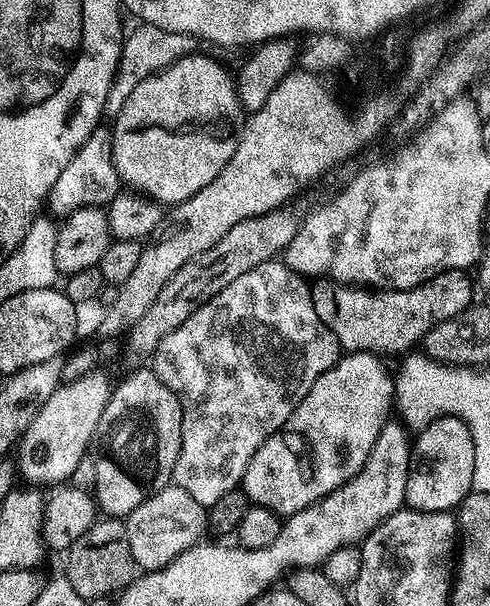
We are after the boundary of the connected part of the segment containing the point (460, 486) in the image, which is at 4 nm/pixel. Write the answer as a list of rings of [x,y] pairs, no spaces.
[[[438,416],[427,428],[421,429],[413,437],[412,440],[412,459],[410,461],[410,473],[408,474],[408,482],[406,483],[406,504],[415,512],[449,512],[457,509],[462,499],[467,496],[473,489],[472,474],[474,473],[474,443],[472,442],[472,434],[468,430],[468,426],[460,419],[459,416]]]

